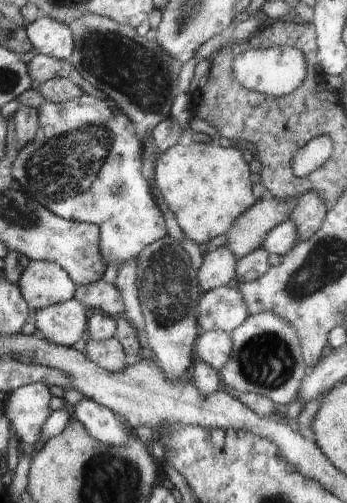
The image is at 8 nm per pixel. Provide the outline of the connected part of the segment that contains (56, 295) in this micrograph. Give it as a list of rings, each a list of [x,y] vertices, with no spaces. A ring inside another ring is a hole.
[[[31,261],[21,274],[17,286],[29,309],[34,312],[69,301],[75,296],[75,286],[59,264],[50,261]]]

